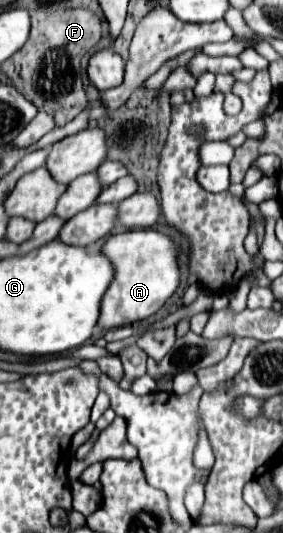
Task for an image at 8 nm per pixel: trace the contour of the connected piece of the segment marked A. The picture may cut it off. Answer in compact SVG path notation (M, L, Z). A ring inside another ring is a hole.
M127 230L107 238L101 252L113 262L113 284L105 290L105 298L101 298L101 318L97 326L101 330L127 326L139 322L143 318L153 316L167 298L179 286L179 268L175 260L175 246L169 236L155 230Z

